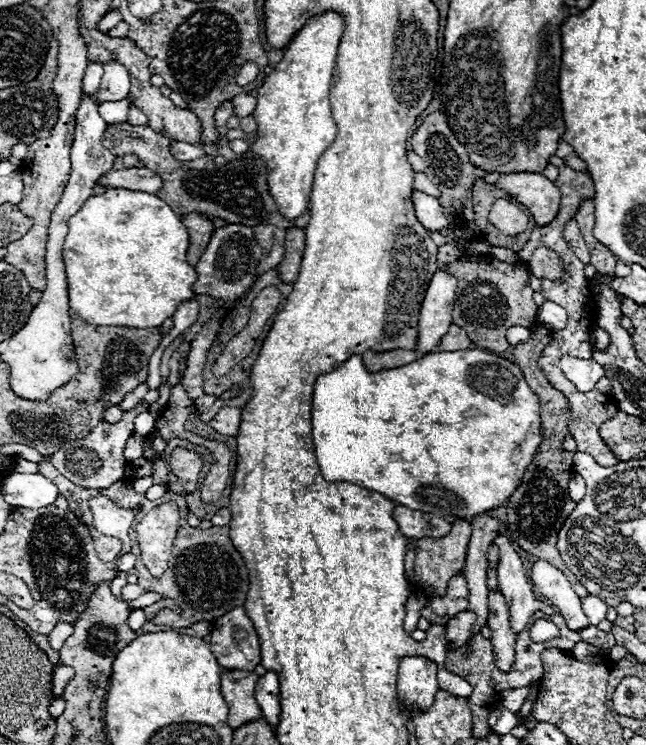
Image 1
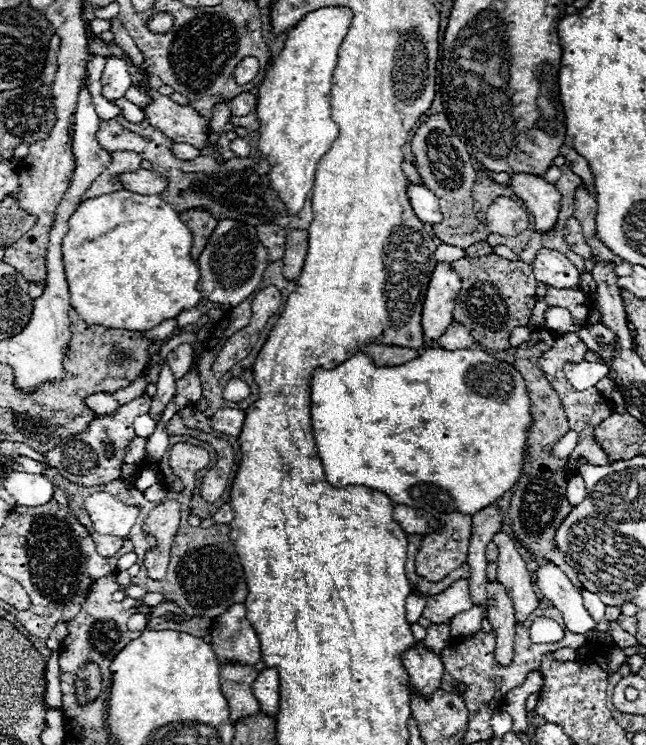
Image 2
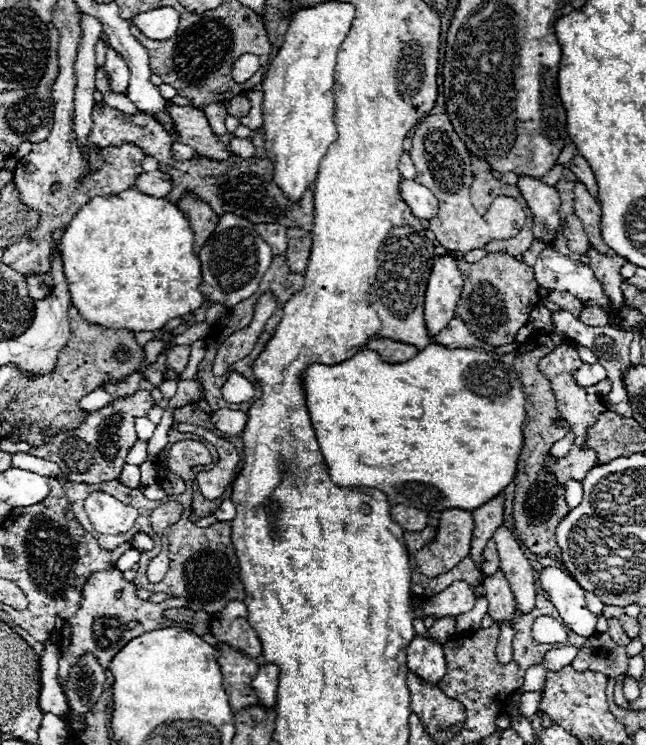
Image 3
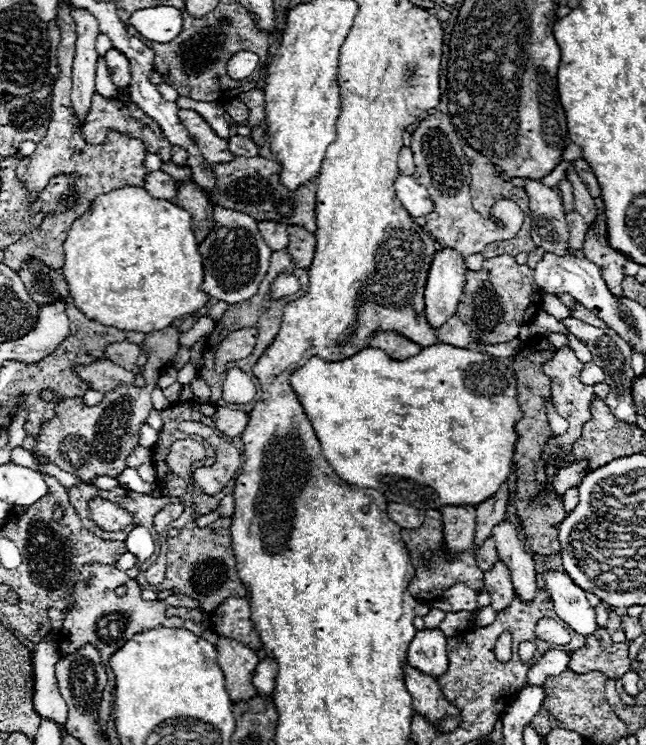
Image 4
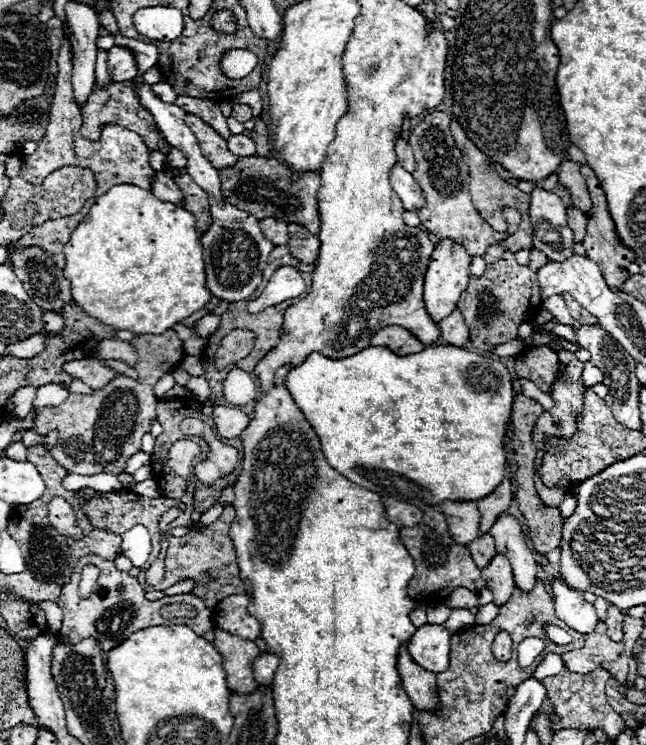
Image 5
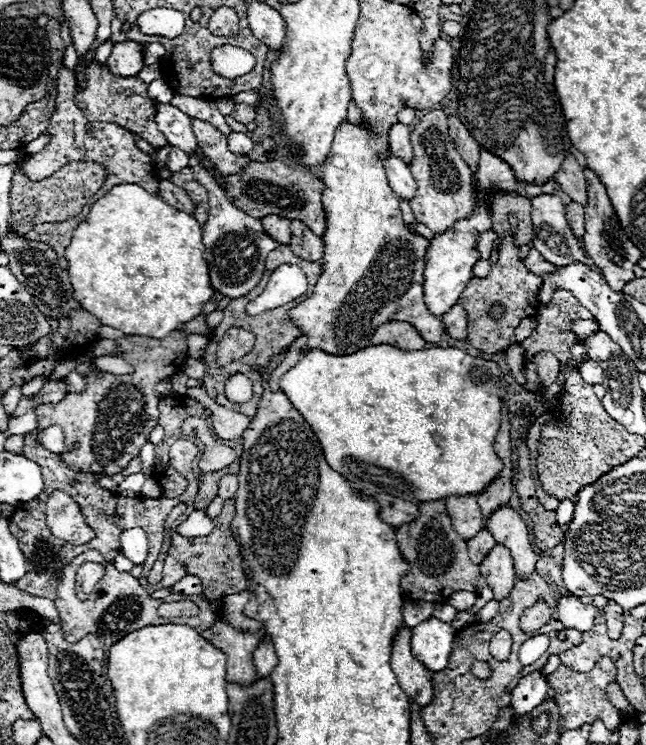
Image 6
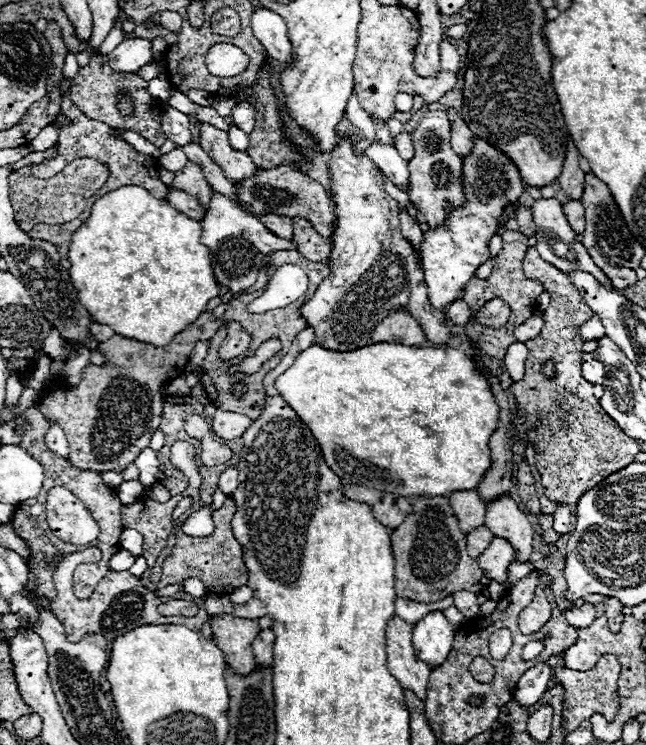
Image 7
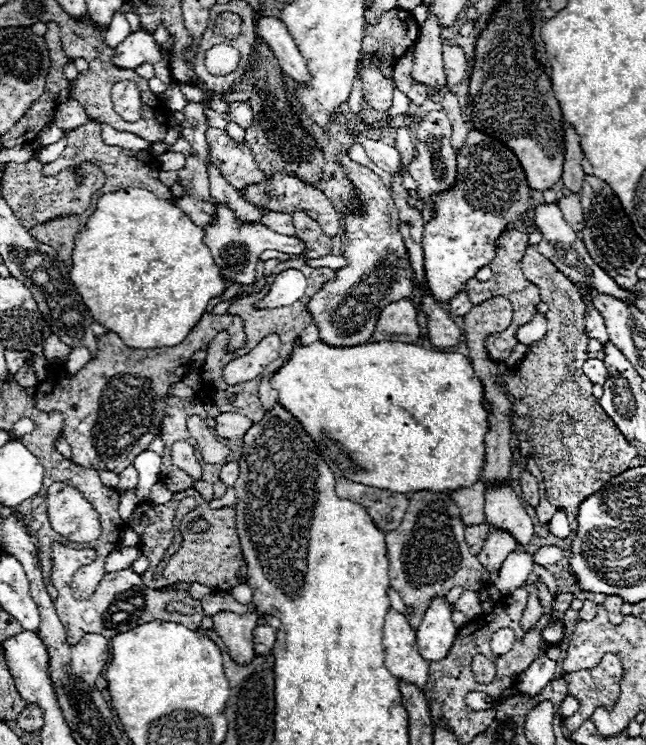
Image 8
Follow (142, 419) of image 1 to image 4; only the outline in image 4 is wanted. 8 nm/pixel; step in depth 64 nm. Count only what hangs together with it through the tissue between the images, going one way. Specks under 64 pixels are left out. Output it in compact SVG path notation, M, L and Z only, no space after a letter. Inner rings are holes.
M144 424L144 426L142 426L142 434L140 434L140 444L142 444L144 448L152 448L154 442L156 442L156 438L158 438L158 432L156 432L152 426Z

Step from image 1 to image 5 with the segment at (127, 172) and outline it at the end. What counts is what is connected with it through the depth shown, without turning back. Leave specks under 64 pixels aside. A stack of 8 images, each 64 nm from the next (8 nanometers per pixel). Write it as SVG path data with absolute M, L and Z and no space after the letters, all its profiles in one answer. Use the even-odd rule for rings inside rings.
M156 172L154 174L152 192L154 192L154 196L158 196L158 198L162 198L166 202L184 206L184 194L182 194L182 190L176 186L176 182L172 180L172 176L168 176L164 172Z

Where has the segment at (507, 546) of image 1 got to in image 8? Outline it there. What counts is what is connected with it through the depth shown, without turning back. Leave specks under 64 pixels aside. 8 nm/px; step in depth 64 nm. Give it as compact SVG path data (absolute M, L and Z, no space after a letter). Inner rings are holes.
M504 482L498 486L486 488L486 522L496 528L506 528L522 548L532 540L532 518L522 508L514 488Z

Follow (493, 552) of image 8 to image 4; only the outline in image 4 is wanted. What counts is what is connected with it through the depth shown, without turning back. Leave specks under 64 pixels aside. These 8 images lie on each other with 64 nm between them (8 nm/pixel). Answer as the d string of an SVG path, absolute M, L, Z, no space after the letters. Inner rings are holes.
M498 560L492 566L492 570L484 572L484 590L490 592L494 610L502 610L512 602L514 586L512 586L512 580L510 580L508 566L502 560Z

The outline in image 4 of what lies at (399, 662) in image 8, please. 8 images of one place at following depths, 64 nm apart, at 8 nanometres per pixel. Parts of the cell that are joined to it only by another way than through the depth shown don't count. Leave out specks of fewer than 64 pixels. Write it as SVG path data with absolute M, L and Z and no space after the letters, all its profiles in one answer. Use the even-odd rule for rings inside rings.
M404 662L404 684L412 696L414 712L426 716L432 724L438 724L446 716L460 716L460 712L446 702L434 676L428 676L408 662Z

